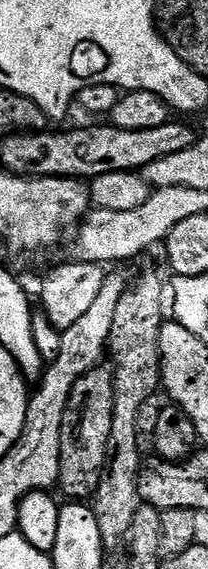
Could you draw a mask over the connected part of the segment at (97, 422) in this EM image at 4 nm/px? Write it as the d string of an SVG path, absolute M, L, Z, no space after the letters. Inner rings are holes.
M98 365L85 373L73 385L65 405L61 425L61 461L59 462L58 490L63 490L68 500L94 500L105 457L109 449L109 433L113 429L113 401L115 400L115 372L110 366Z

